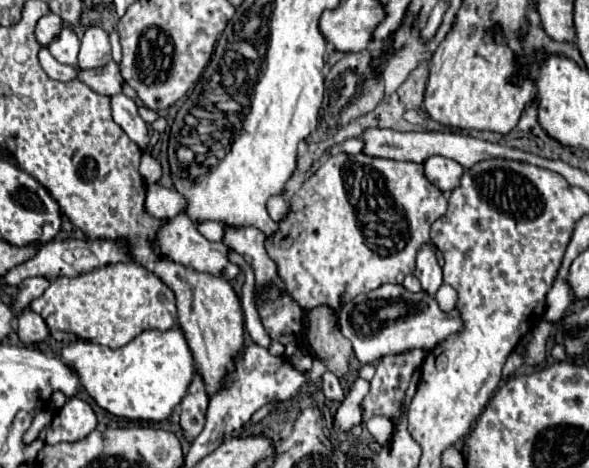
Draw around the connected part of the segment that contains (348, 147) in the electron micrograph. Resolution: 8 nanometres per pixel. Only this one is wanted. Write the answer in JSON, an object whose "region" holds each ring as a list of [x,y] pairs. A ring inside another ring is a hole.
{"region":[[[347,139],[347,141],[343,141],[343,143],[339,143],[339,145],[335,145],[335,147],[331,147],[331,149],[327,149],[325,151],[325,155],[329,157],[331,153],[333,153],[333,149],[335,149],[335,153],[351,153],[351,155],[357,155],[361,149],[363,149],[363,143],[361,143],[361,139]]]}

